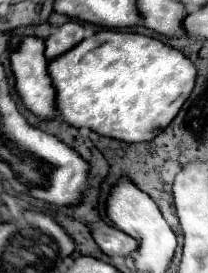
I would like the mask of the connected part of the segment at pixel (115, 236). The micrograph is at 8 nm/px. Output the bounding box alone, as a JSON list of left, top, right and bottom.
[91,224,137,256]

